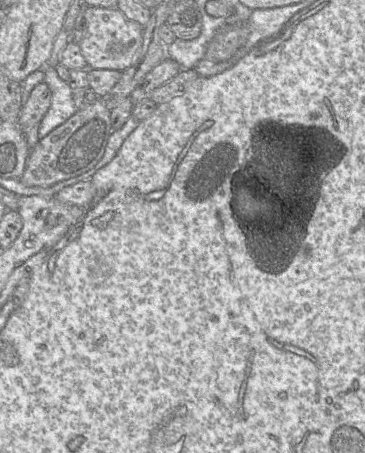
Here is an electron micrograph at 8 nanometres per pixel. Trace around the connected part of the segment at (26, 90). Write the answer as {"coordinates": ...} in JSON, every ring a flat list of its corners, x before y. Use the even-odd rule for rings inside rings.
{"coordinates":[[44,66,29,74,22,84,22,105,26,103,34,87,45,82,51,91,51,104,41,120,38,136,44,138,53,129,63,124,78,110,74,100,73,91,69,84,62,80,56,69]]}

